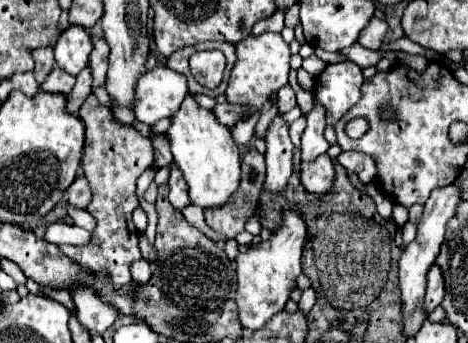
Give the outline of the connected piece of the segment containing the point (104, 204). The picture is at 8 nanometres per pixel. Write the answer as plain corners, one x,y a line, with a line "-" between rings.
88,95
78,111
80,119
86,125
86,143
82,153
84,175
92,187
92,203
88,205
88,213
96,219
96,229
92,231
92,239
88,245
60,245
60,251
80,267
102,275
108,273
108,279
115,288
132,282
130,265
138,259
138,231
132,223
132,211
138,207
136,199
136,181
138,177
154,165
154,149
152,141
142,137
136,129
120,125
114,121
110,107
100,105
94,95

